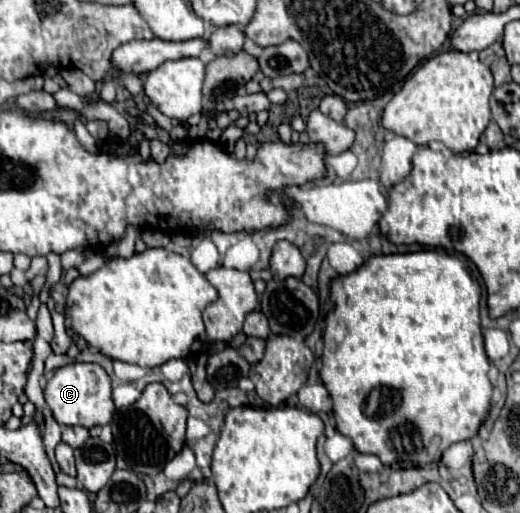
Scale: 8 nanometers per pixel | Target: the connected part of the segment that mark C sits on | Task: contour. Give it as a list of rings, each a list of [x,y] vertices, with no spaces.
[[[72,363],[60,367],[46,383],[44,397],[54,413],[54,419],[60,425],[82,425],[86,429],[92,429],[94,425],[108,425],[116,413],[110,377],[96,363]]]

